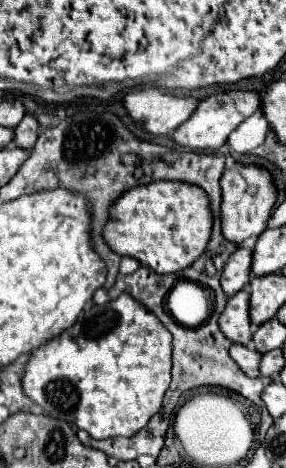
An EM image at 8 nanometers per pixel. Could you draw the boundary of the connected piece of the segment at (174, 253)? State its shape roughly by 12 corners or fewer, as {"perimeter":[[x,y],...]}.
{"perimeter":[[132,187],[102,239],[158,275],[202,255],[212,215],[200,187]]}

